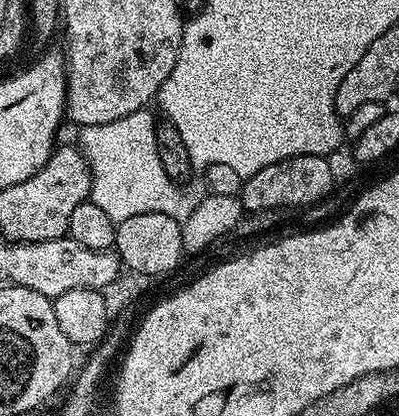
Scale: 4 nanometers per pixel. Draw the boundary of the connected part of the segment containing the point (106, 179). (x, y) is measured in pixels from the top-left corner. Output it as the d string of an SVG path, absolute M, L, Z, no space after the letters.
M143 109L123 116L123 120L111 120L111 124L82 126L79 130L79 149L89 162L93 177L89 198L97 201L114 224L131 220L131 216L143 216L143 212L163 212L184 220L194 209L194 199L189 199L177 187L180 185L163 172L163 160L159 160L159 148L155 144L155 118L149 113Z

